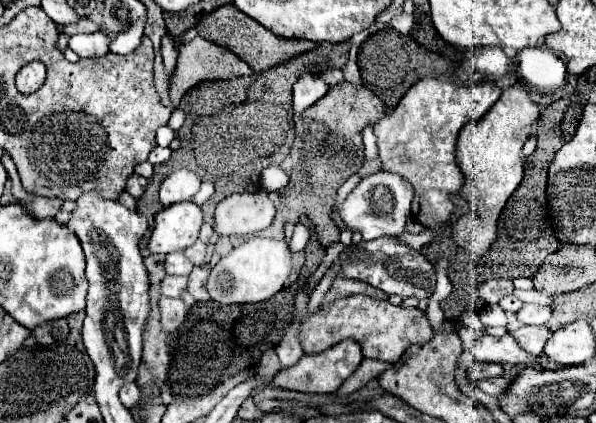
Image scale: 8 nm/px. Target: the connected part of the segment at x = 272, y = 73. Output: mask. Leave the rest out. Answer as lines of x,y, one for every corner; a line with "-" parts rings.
301,55
295,59
289,59
287,63
279,63
277,67
271,67
267,71
261,73
253,73
249,77
235,77
235,79
223,79
223,81
205,81
199,83
197,87
193,87
183,99
179,109
185,113
185,123
179,129
177,137
181,139
181,147
177,151
173,151
171,161
161,165
161,171
157,167
155,177
149,179
147,191
145,195
137,201
137,211
143,211
145,217
149,219
149,223
153,223
157,211
163,209
163,203
157,199
161,181
165,179
165,175
169,175
171,171
167,169
193,169
201,181
211,181
215,185
215,193
211,197
211,201
207,201
205,205
201,205
203,209
203,219
207,223
213,223
213,211
215,205
233,193
255,193
259,189
259,175
265,167
269,165
277,165
281,163
281,159
285,159
289,155
291,143
295,139
295,123
293,123
293,105
291,105
291,87
297,81
297,71
299,71
299,61

